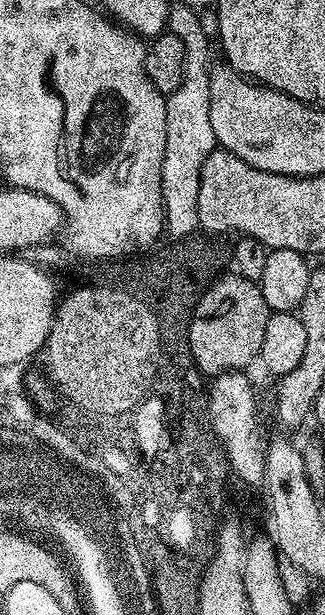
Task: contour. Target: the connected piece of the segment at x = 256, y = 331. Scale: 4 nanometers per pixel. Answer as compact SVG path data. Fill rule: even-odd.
M238 274L220 275L207 285L203 296L196 302L195 311L191 313L191 324L188 326L188 342L195 364L204 377L214 378L224 372L243 372L251 363L259 360L261 342L265 339L265 322L269 322L272 310L265 302L258 283L247 280Z

